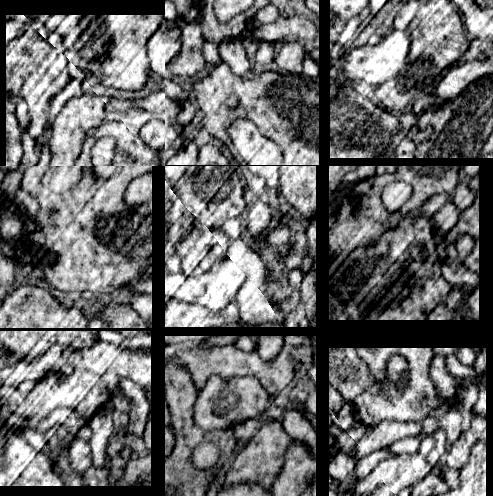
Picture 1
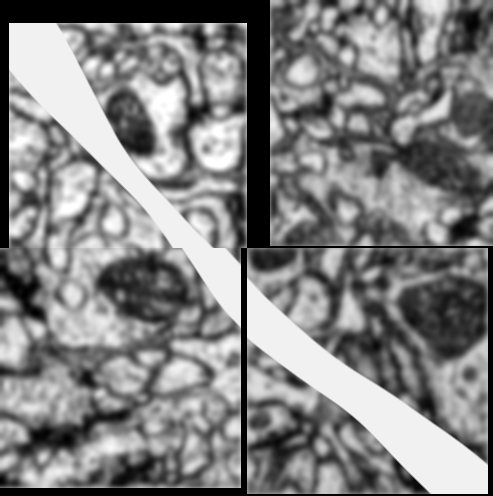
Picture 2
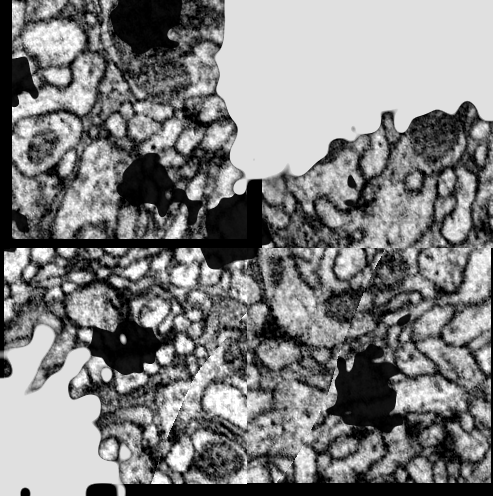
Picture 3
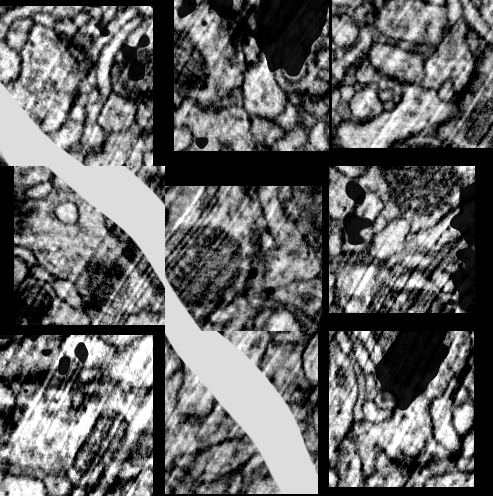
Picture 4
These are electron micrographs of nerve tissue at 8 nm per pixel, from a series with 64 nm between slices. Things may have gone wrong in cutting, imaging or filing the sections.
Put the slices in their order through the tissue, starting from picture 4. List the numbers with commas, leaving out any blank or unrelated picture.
4, 2, 1, 3

